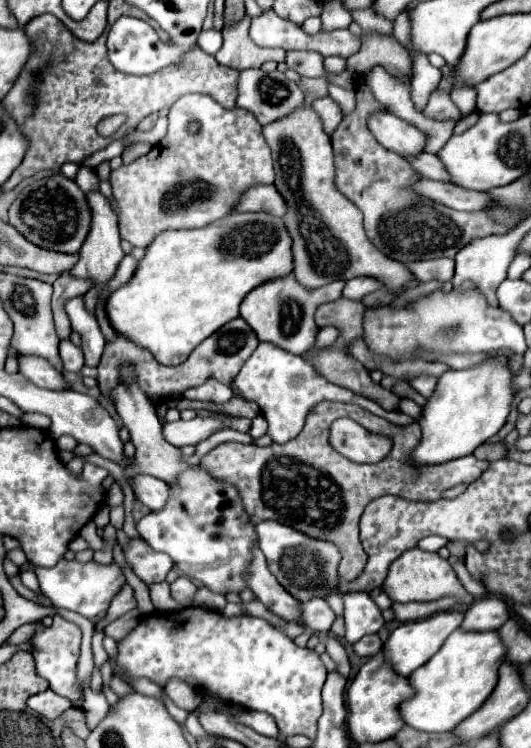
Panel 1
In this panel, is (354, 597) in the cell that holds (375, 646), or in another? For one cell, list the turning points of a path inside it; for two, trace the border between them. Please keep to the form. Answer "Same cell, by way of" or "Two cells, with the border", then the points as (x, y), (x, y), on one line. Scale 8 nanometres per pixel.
Two cells, with the border (352, 645), (355, 644), (355, 642), (361, 640), (363, 636), (368, 636), (369, 634), (378, 634)

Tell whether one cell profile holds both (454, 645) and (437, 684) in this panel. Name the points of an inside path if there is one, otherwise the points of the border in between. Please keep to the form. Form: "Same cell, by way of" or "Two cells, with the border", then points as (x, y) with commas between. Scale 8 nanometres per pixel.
Same cell, by way of (447, 683)

